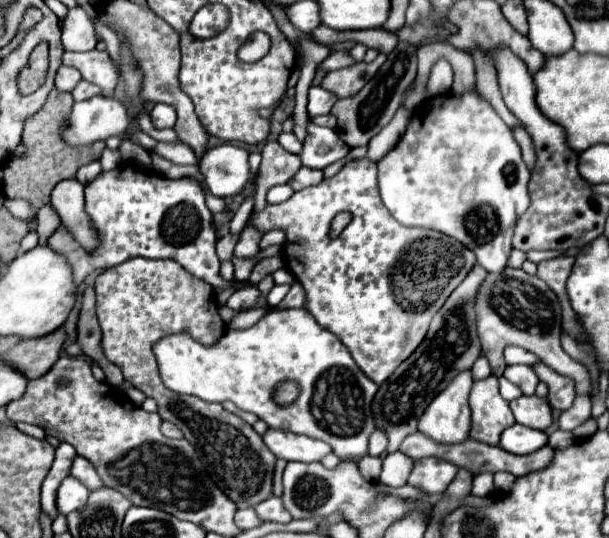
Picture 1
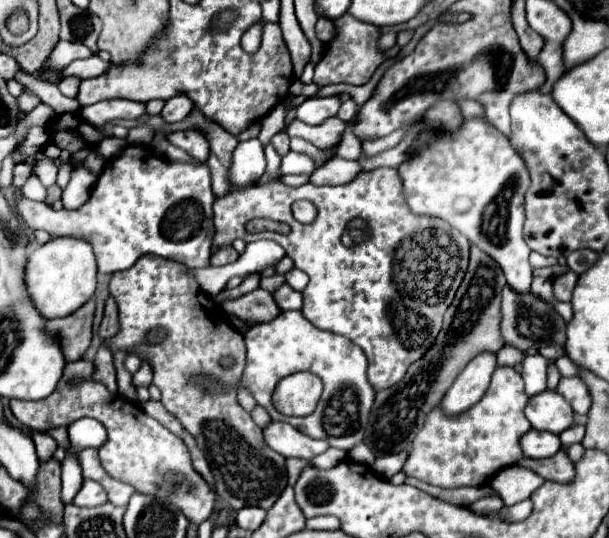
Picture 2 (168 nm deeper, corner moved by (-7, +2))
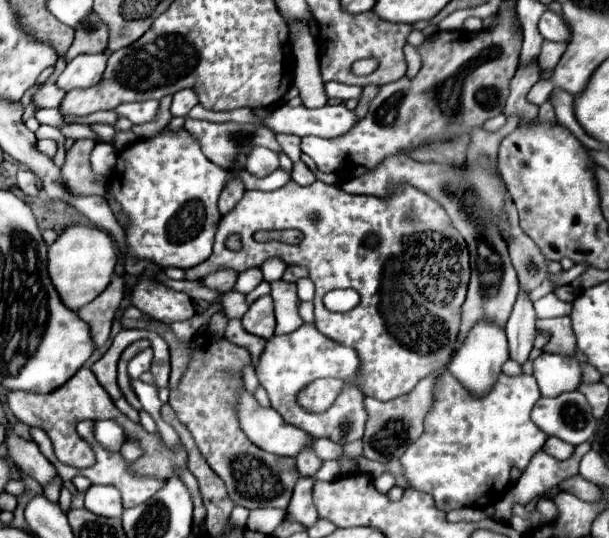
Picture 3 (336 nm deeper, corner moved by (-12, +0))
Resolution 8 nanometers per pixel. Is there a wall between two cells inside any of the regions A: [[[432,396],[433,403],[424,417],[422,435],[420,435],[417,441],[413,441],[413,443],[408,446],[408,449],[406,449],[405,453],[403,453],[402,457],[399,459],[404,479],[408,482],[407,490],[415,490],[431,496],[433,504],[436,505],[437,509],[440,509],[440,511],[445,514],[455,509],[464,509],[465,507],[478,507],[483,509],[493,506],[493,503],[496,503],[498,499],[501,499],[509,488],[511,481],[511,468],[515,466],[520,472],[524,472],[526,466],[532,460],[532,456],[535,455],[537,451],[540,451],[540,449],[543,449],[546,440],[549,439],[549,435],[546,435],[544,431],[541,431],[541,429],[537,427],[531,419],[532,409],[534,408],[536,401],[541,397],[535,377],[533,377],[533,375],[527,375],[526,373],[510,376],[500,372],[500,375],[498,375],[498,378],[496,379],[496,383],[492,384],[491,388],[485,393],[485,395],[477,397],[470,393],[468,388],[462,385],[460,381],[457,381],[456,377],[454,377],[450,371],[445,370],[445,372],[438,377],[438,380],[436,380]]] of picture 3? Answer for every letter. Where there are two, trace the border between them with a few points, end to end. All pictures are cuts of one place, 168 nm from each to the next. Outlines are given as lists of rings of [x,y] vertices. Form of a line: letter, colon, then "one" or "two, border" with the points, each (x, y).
A: one

